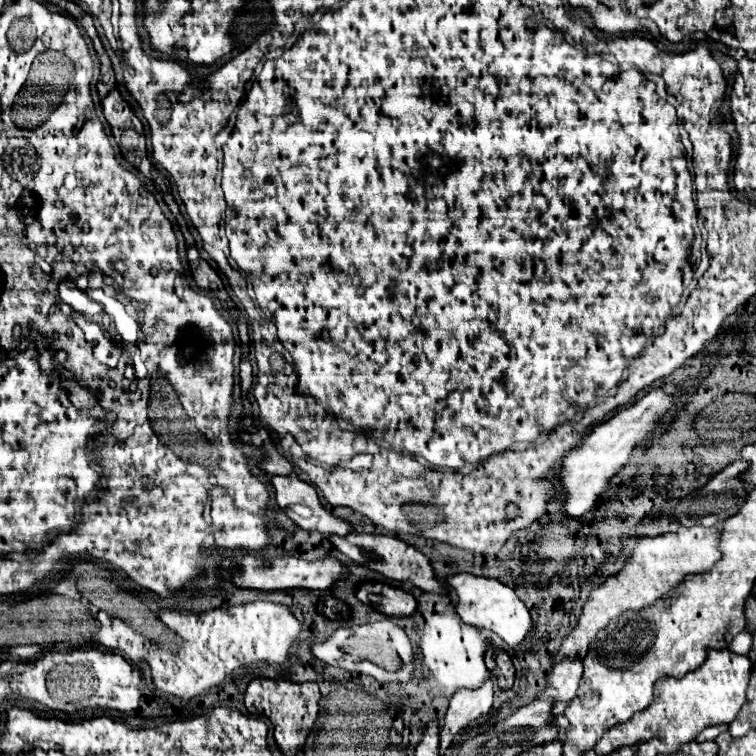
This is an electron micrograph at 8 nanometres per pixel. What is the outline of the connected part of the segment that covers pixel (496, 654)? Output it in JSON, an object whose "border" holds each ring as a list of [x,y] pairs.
{"border":[[[490,647],[486,651],[486,667],[494,673],[500,689],[510,689],[514,683],[514,665],[510,655],[500,647]]]}

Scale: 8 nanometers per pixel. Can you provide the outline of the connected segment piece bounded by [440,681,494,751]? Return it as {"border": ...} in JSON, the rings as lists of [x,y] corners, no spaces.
{"border":[[[486,681],[478,689],[460,689],[452,695],[450,707],[444,717],[444,727],[440,731],[440,749],[446,751],[450,745],[450,739],[458,735],[470,719],[478,719],[480,715],[486,715],[492,707],[492,695],[494,695],[494,683]]]}

